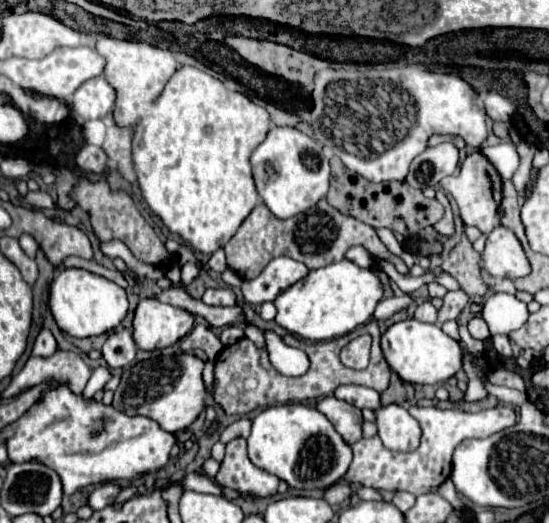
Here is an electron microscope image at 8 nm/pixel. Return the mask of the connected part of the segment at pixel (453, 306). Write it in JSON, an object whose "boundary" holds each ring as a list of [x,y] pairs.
{"boundary":[[[463,290],[447,292],[447,296],[443,298],[443,306],[439,308],[439,324],[443,324],[445,320],[455,320],[465,304],[469,304],[469,298]]]}

